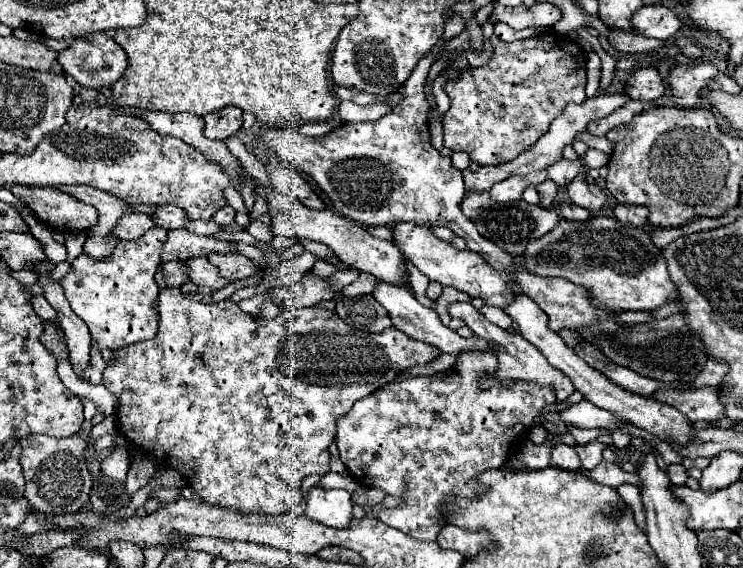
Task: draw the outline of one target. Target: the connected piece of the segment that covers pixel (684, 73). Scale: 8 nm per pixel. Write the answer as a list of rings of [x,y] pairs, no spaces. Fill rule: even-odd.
[[[697,63],[697,65],[677,65],[669,73],[671,93],[679,107],[699,107],[701,95],[707,83],[719,73],[713,63]]]

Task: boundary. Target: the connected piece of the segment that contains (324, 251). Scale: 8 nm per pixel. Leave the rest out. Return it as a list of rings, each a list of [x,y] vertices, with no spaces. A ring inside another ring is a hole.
[[[299,239],[299,241],[303,243],[303,247],[305,247],[307,251],[315,253],[317,257],[321,257],[321,259],[325,259],[325,261],[331,261],[331,263],[337,261],[335,255],[333,255],[333,251],[331,251],[327,245],[323,245],[323,243],[315,243],[315,241],[309,241],[309,239]]]

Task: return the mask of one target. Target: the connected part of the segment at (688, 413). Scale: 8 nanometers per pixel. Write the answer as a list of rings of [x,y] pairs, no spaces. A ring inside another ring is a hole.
[[[703,387],[693,391],[677,391],[677,389],[659,389],[653,397],[667,405],[675,405],[689,421],[717,421],[725,417],[725,409],[721,403],[719,387]]]

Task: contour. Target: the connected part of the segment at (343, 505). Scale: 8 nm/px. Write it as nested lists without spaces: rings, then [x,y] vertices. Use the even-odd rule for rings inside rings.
[[[319,487],[311,489],[307,497],[307,509],[305,515],[321,525],[333,527],[333,529],[347,529],[351,523],[353,503],[351,503],[351,493],[343,489],[331,489],[323,491]]]

